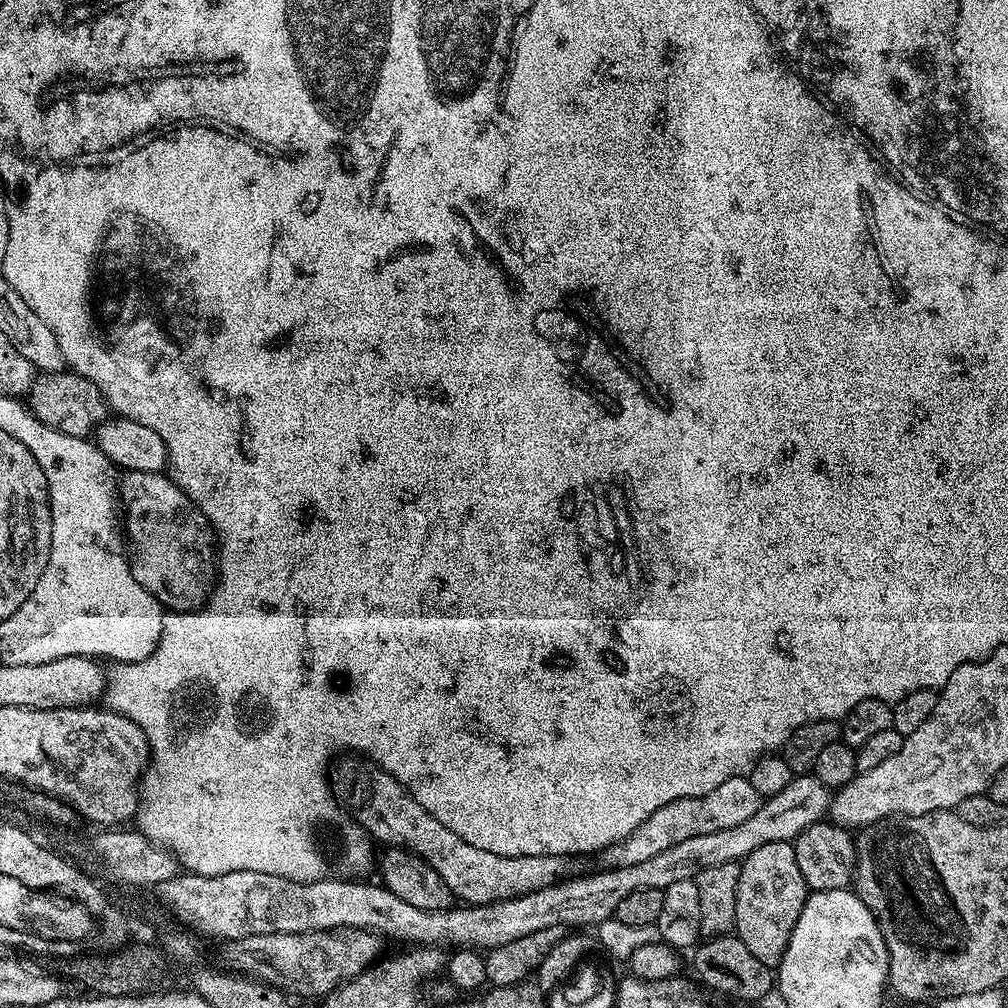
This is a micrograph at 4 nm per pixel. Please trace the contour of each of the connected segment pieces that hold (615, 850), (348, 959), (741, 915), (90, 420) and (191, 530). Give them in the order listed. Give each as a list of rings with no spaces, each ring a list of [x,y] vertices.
[[[747,775],[735,776],[718,790],[710,790],[705,796],[694,798],[678,798],[662,810],[656,810],[638,830],[631,832],[623,842],[611,844],[603,853],[602,859],[605,865],[624,868],[628,863],[637,864],[646,862],[646,858],[654,858],[654,854],[662,854],[662,850],[670,850],[670,846],[678,846],[678,842],[686,838],[694,838],[698,834],[714,834],[714,830],[727,830],[729,826],[739,826],[746,822],[746,818],[754,815],[762,803],[762,797],[758,790],[748,781]]]
[[[334,928],[331,932],[306,934],[258,934],[227,941],[223,945],[223,963],[233,973],[271,984],[285,993],[323,998],[381,959],[380,943],[381,937],[366,928]]]
[[[789,841],[766,842],[766,846],[758,846],[754,854],[750,854],[740,864],[738,878],[738,910],[736,911],[735,935],[767,968],[779,969],[780,959],[784,957],[786,946],[790,942],[790,934],[798,922],[798,914],[802,914],[802,906],[808,901],[810,889],[802,878],[802,870],[798,870],[796,849]]]
[[[71,370],[37,375],[26,393],[26,404],[37,420],[67,436],[91,437],[110,416],[110,409],[98,386]]]
[[[124,472],[118,480],[118,500],[123,508],[122,528],[130,545],[130,563],[136,581],[165,609],[195,612],[206,594],[211,593],[218,575],[216,533],[211,524],[196,509],[192,499],[164,472]]]

